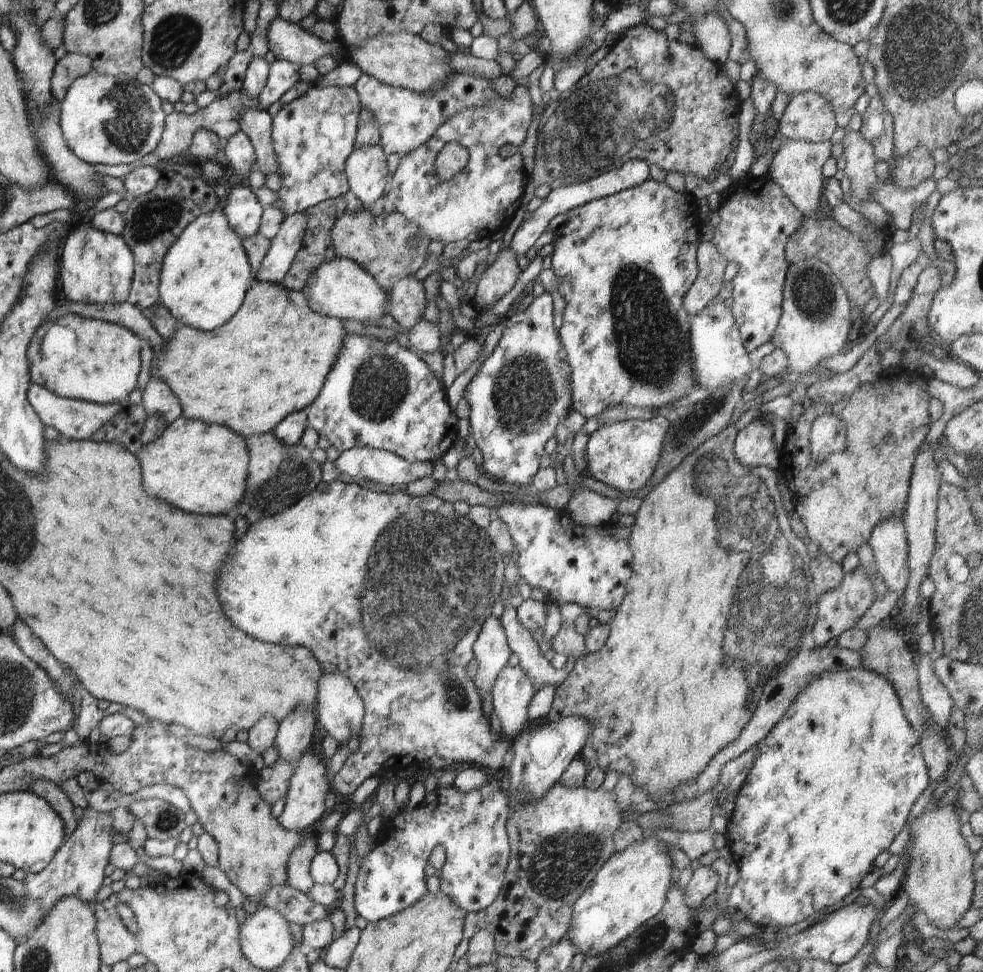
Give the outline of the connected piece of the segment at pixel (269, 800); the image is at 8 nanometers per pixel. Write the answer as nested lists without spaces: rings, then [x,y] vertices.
[[[278,759],[272,767],[259,770],[256,789],[266,804],[274,804],[278,800],[286,800],[287,787],[290,786],[294,766]]]

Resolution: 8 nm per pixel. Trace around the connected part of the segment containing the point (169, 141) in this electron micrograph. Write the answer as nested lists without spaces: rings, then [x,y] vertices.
[[[240,88],[240,90],[230,92],[230,95],[226,94],[226,96],[217,97],[214,102],[204,109],[190,108],[184,113],[174,111],[165,118],[164,133],[153,154],[156,154],[156,156],[160,158],[160,161],[180,160],[182,152],[188,150],[191,146],[194,132],[196,132],[198,128],[212,130],[212,132],[224,142],[225,140],[228,140],[228,138],[234,136],[234,134],[240,132],[238,120],[240,120],[242,110],[246,110],[246,108],[255,111],[261,110],[260,104],[258,104],[258,98],[250,98],[250,96],[246,94],[246,90]]]

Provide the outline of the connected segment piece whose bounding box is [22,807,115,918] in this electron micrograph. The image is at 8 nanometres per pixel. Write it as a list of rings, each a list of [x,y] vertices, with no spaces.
[[[91,807],[82,812],[82,820],[77,822],[77,828],[65,838],[64,844],[51,858],[45,870],[40,873],[28,874],[22,881],[26,898],[38,902],[42,910],[42,918],[52,910],[56,902],[62,898],[80,898],[80,902],[92,905],[98,898],[98,892],[103,887],[104,870],[109,864],[112,849],[112,818],[109,812],[96,812]]]

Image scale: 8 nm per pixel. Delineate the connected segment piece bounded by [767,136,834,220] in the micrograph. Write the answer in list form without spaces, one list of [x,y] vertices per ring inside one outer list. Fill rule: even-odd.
[[[785,138],[777,139],[777,150],[770,169],[767,174],[778,182],[778,186],[786,194],[786,197],[800,210],[802,218],[817,218],[816,210],[820,206],[820,198],[823,195],[824,179],[822,170],[826,160],[832,157],[832,142],[830,140],[822,143],[800,142],[798,140],[788,140]]]

